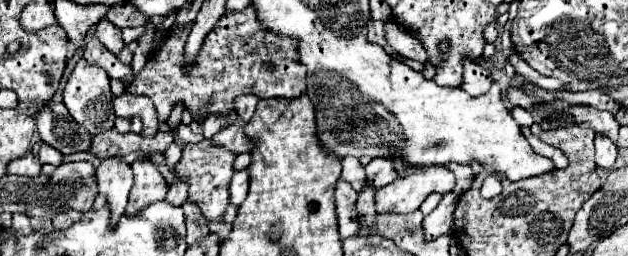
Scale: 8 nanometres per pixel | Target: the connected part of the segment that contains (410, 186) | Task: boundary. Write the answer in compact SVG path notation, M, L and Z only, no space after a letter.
M423 166L413 174L399 176L375 194L377 212L413 212L431 192L451 192L455 174L447 166Z

